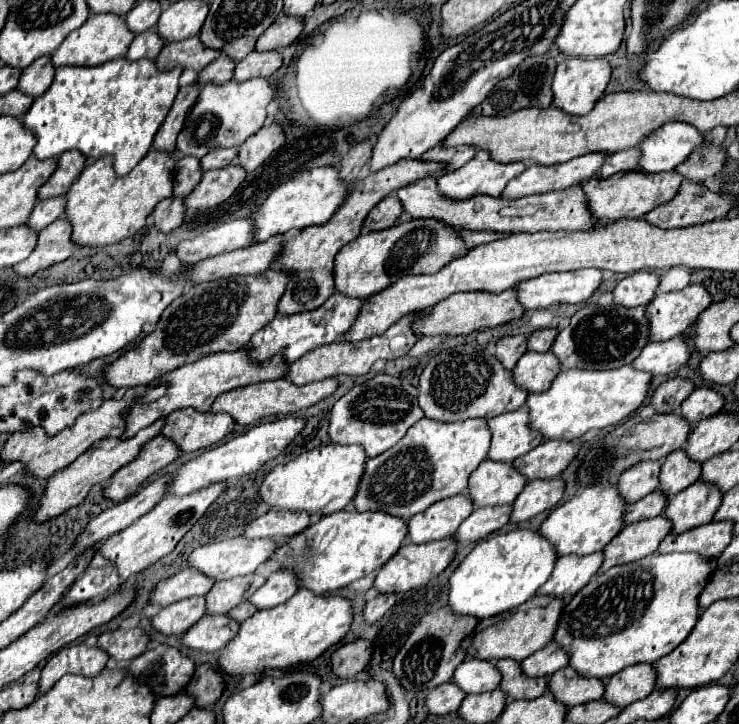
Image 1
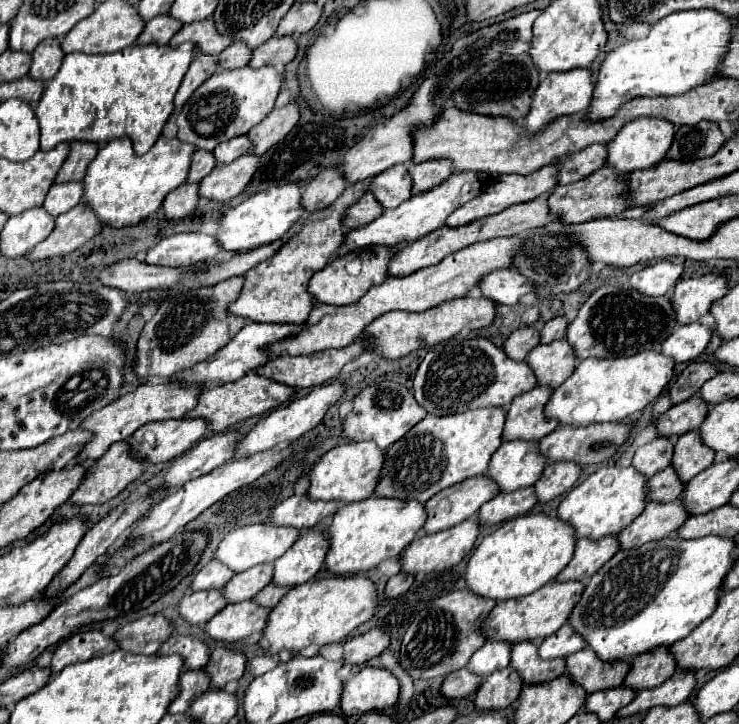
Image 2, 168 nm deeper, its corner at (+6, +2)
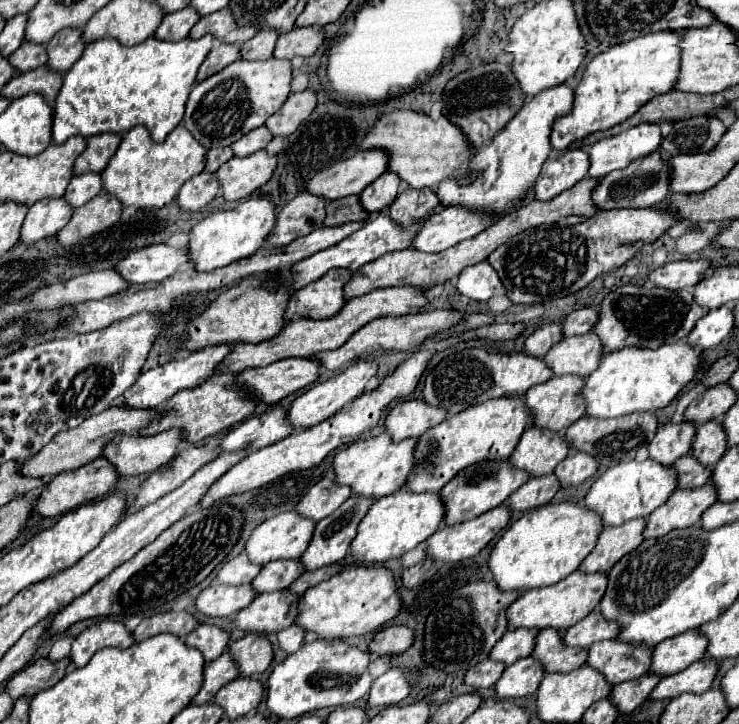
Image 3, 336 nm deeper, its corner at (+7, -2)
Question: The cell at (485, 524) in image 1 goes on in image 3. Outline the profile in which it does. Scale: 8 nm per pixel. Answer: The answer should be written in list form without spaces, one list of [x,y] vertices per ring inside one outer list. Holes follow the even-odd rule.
[[[546,474],[546,476],[538,476],[532,478],[530,482],[526,482],[522,488],[518,488],[510,498],[508,498],[508,506],[510,510],[518,510],[518,512],[528,512],[530,508],[538,508],[542,504],[548,504],[556,492],[560,490],[560,482],[556,478],[556,474]]]

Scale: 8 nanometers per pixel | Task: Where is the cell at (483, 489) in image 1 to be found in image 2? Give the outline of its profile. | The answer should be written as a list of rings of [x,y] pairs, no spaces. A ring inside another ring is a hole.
[[[503,442],[491,456],[485,474],[497,484],[499,494],[509,494],[533,486],[545,464],[537,458],[537,442]]]

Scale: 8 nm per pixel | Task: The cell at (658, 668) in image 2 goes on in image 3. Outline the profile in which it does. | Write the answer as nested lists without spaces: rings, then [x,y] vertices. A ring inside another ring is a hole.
[[[698,628],[688,630],[686,634],[678,634],[676,638],[668,638],[668,642],[660,642],[660,646],[654,648],[650,672],[658,676],[676,674],[688,668],[692,662],[702,660],[706,648],[708,638]]]

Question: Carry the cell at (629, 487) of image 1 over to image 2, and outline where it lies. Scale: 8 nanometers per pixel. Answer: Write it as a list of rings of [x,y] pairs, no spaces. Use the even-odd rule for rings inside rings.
[[[655,438],[653,442],[637,448],[633,456],[633,468],[645,478],[651,478],[653,474],[661,472],[671,464],[673,446],[675,446],[675,440],[671,438]]]

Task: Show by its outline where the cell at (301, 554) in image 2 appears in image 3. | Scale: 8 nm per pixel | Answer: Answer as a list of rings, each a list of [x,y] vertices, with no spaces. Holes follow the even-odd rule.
[[[358,494],[350,496],[334,514],[326,516],[324,520],[320,520],[316,524],[316,530],[314,530],[314,538],[308,546],[308,550],[302,554],[302,564],[306,570],[316,570],[320,566],[326,566],[326,564],[332,564],[332,562],[340,562],[346,558],[348,554],[348,544],[356,538],[356,532],[358,532],[358,524],[360,520],[364,518],[364,514],[370,510],[370,506],[374,504],[376,500],[374,498],[362,498]]]

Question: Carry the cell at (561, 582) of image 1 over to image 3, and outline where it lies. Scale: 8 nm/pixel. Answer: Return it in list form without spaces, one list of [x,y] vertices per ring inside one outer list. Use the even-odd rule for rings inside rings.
[[[646,518],[628,520],[616,528],[604,528],[596,548],[588,558],[580,564],[584,572],[608,572],[622,556],[636,550],[644,540],[644,526]]]

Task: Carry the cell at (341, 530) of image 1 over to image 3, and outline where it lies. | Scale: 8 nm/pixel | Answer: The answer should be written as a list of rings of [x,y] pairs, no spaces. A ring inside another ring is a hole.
[[[398,490],[396,494],[376,500],[376,504],[370,508],[370,512],[358,526],[358,534],[350,544],[350,554],[354,560],[362,564],[378,564],[390,558],[400,558],[404,552],[428,540],[442,524],[444,514],[446,508],[440,494],[434,492],[416,494],[408,490]]]

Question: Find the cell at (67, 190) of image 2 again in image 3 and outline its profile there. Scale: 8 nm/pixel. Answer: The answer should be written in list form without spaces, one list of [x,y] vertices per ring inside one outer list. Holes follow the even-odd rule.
[[[84,172],[72,178],[72,182],[68,184],[68,190],[64,194],[64,198],[74,206],[82,206],[88,200],[92,200],[94,196],[98,196],[102,192],[102,176],[96,172]]]

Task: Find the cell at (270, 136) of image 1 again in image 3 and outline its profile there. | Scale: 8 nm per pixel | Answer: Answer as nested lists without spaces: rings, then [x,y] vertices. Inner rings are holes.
[[[310,88],[302,92],[292,92],[284,102],[282,110],[278,110],[276,114],[272,114],[272,118],[268,118],[266,122],[268,130],[272,130],[274,136],[292,134],[300,126],[300,122],[312,114],[312,110],[316,108],[316,102],[318,102],[316,92]]]

